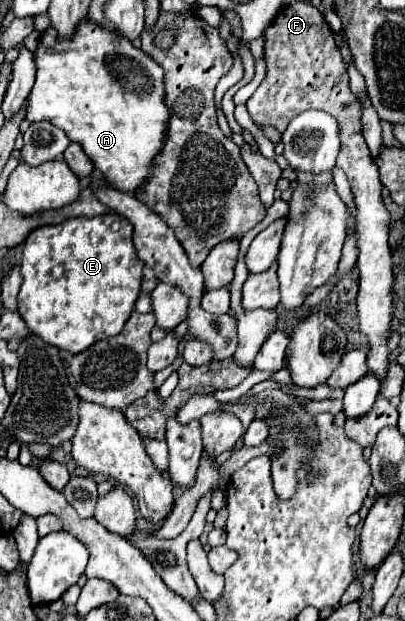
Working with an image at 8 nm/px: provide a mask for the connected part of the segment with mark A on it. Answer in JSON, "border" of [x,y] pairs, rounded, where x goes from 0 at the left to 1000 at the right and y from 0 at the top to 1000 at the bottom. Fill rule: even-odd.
{"border":[[[207,29],[188,52],[173,61],[143,61],[133,45],[114,45],[99,55],[94,77],[84,84],[89,100],[89,132],[69,151],[64,190],[74,196],[119,193],[143,206],[168,213],[178,229],[193,229],[217,254],[237,264],[237,274],[252,277],[257,290],[286,306],[326,309],[356,283],[365,283],[365,271],[375,271],[375,254],[405,235],[405,213],[415,193],[415,174],[405,167],[405,113],[385,106],[385,100],[331,77],[326,68],[291,52],[262,48],[217,29]]]}

